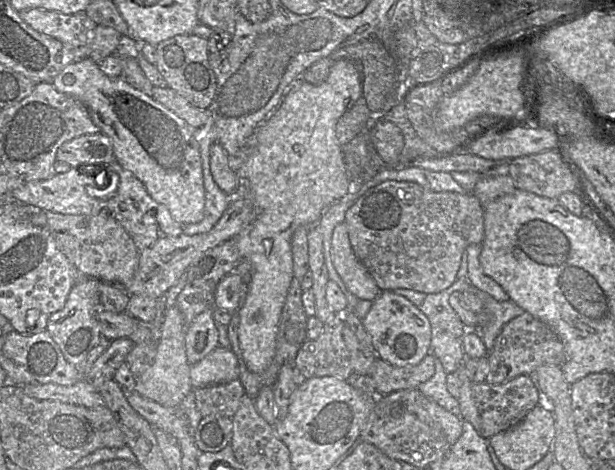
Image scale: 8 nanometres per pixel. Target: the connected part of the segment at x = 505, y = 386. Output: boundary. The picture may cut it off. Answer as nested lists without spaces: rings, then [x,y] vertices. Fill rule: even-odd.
[[[520,375],[498,385],[473,383],[472,391],[481,419],[480,434],[487,440],[520,423],[532,409],[544,401],[532,375]]]

